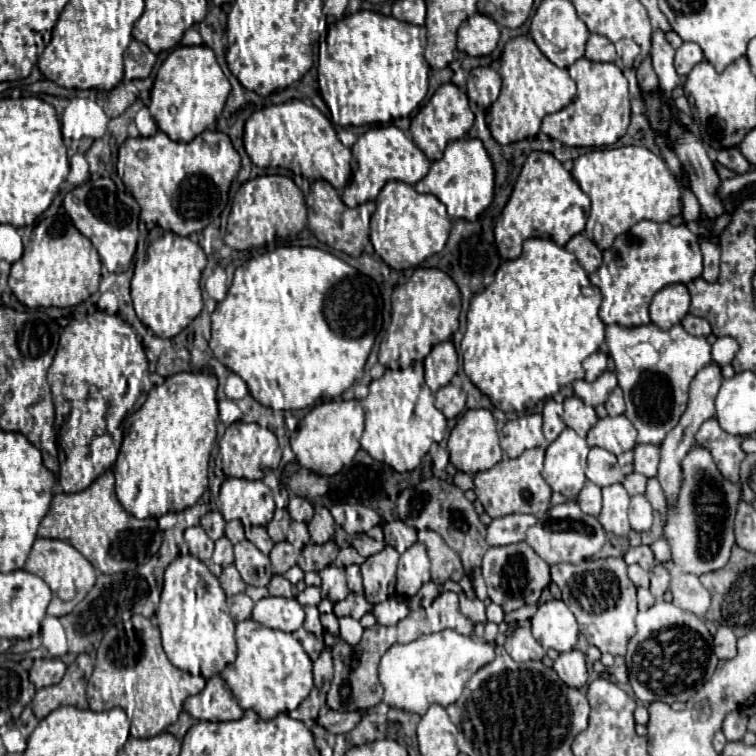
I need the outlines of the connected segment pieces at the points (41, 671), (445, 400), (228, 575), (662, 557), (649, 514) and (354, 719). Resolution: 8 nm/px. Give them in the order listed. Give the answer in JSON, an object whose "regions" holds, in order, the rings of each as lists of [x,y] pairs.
{"regions":[[[[35,660],[33,666],[29,668],[29,680],[35,684],[35,688],[45,688],[45,686],[53,686],[59,684],[63,674],[65,674],[67,666],[61,660]]],[[[447,384],[435,394],[435,406],[445,414],[445,418],[455,418],[465,408],[465,392],[459,386]]],[[[229,564],[227,568],[223,568],[223,572],[219,576],[219,582],[221,582],[221,588],[225,590],[227,596],[235,596],[239,592],[245,592],[245,582],[241,580],[235,564]]],[[[665,538],[657,540],[651,548],[653,548],[653,552],[655,552],[657,562],[669,562],[669,560],[671,560],[671,548],[669,548],[669,544],[667,544]]],[[[633,496],[629,506],[629,520],[631,528],[637,532],[645,532],[653,524],[653,508],[645,496]]],[[[327,710],[327,712],[319,714],[317,722],[333,734],[345,734],[345,732],[353,730],[359,724],[361,718],[363,718],[363,712],[333,712],[333,710]]]]}

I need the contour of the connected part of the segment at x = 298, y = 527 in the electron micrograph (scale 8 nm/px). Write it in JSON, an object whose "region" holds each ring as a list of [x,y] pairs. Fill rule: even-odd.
{"region":[[[292,522],[286,539],[289,540],[293,546],[297,546],[297,549],[301,550],[305,544],[308,544],[310,541],[307,524]]]}

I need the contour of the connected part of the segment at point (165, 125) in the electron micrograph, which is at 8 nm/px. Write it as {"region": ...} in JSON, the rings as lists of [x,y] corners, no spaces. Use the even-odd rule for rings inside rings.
{"region":[[[177,46],[157,72],[151,90],[149,112],[155,118],[159,130],[171,140],[189,142],[203,130],[215,128],[229,92],[231,84],[209,46]]]}

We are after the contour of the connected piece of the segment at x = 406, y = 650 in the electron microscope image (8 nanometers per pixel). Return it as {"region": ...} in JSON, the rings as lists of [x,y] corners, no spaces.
{"region":[[[453,630],[419,636],[409,644],[391,646],[379,664],[379,682],[385,690],[383,702],[391,708],[401,708],[415,714],[425,714],[431,704],[453,704],[469,678],[495,658],[495,648],[479,642],[473,636],[461,636]]]}

